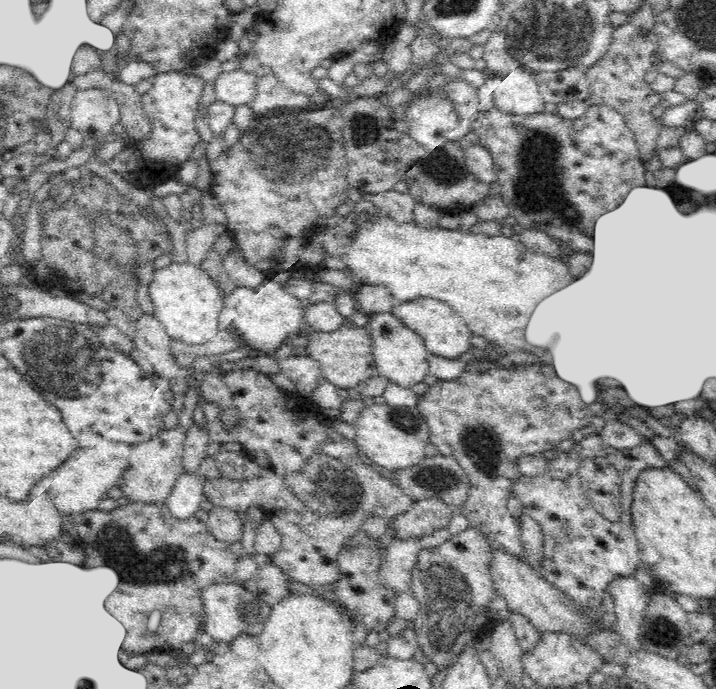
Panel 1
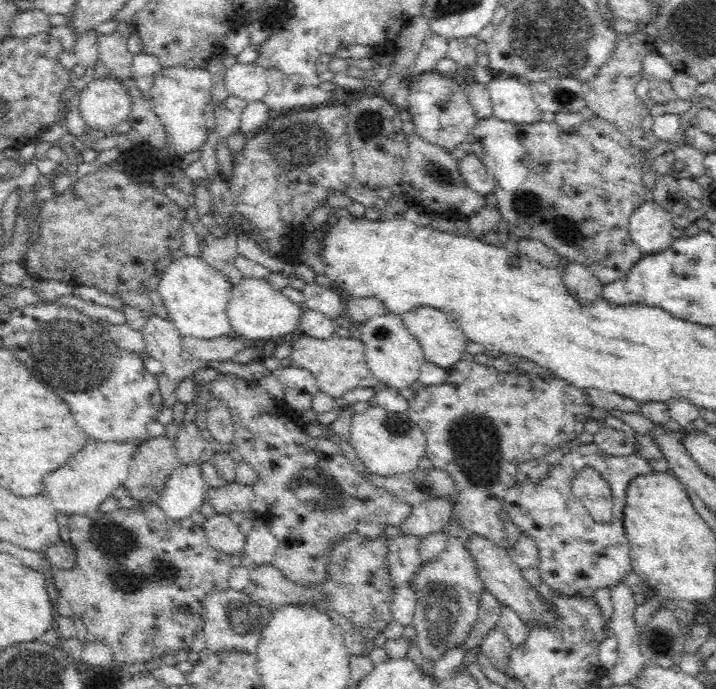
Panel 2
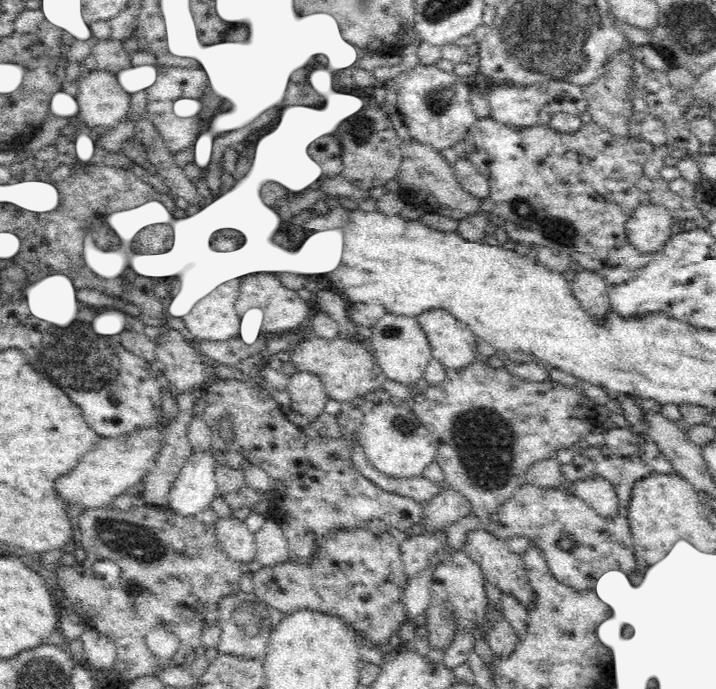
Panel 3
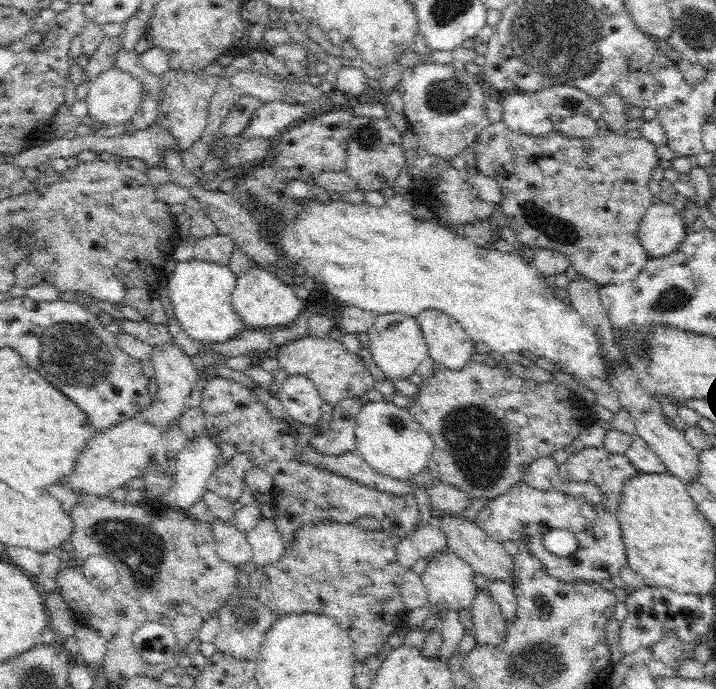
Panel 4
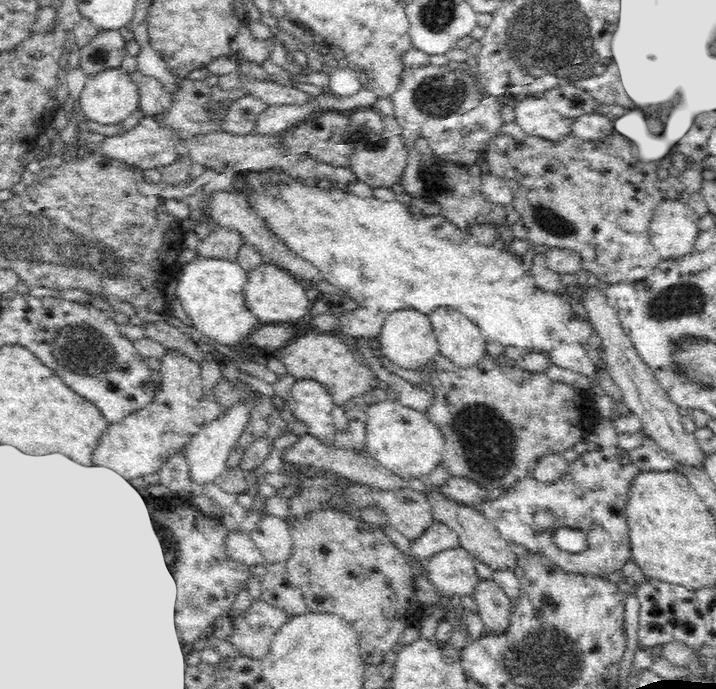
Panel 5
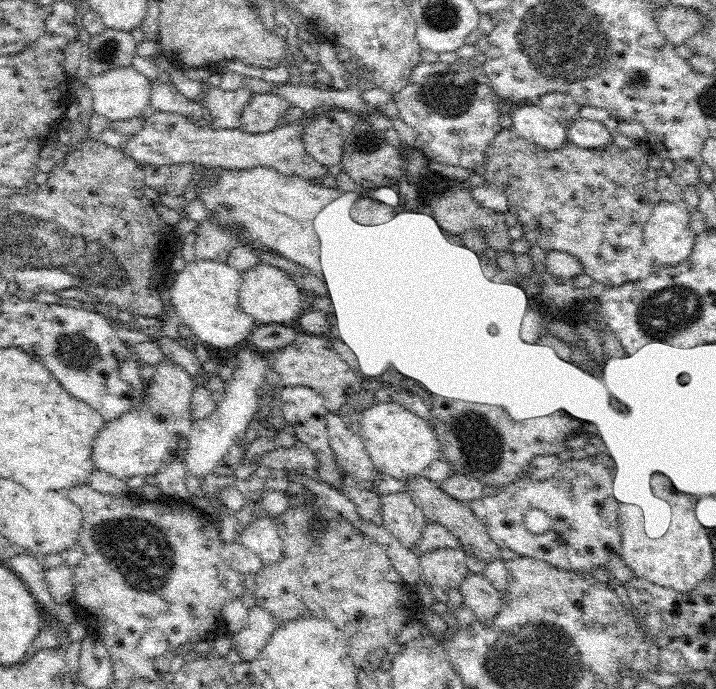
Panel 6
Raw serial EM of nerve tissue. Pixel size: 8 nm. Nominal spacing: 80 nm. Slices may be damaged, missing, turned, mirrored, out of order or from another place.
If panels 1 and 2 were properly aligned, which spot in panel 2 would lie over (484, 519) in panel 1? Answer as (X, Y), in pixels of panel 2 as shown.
(478, 525)

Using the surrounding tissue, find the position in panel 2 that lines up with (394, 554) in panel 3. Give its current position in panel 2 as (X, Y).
(387, 553)

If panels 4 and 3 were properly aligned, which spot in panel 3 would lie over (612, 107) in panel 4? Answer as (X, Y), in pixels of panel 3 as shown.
(605, 106)

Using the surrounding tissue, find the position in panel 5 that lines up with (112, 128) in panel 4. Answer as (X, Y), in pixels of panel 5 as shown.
(104, 130)

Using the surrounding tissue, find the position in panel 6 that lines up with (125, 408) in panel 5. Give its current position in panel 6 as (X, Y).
(117, 410)

